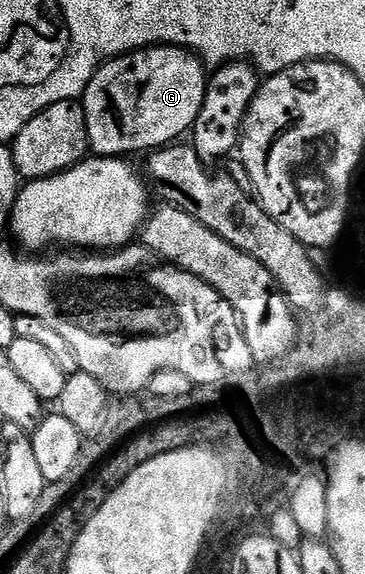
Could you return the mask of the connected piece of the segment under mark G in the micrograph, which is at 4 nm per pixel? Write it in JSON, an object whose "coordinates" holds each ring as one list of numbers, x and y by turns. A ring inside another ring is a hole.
{"coordinates":[[145,46,142,50,132,50,103,62,84,89,82,99,91,153,96,156,132,156,128,154,136,154,139,150,151,152,183,139,180,137,191,131,198,120,198,112,202,112,207,87,208,74,203,61,182,46]]}

